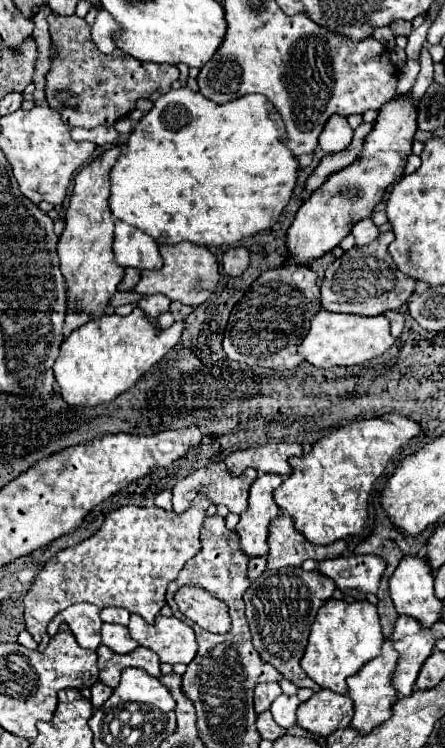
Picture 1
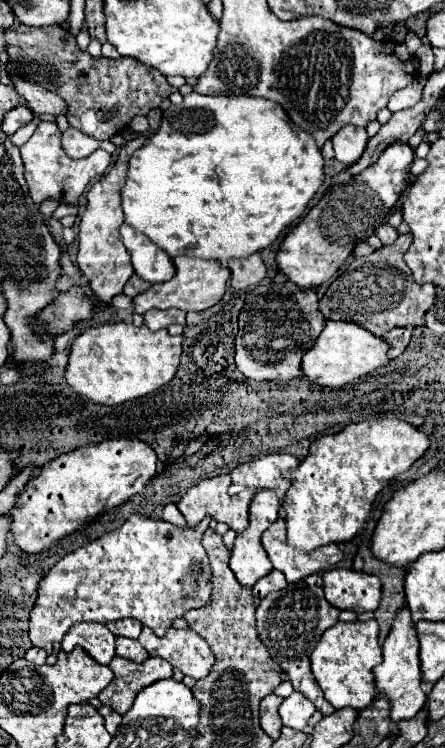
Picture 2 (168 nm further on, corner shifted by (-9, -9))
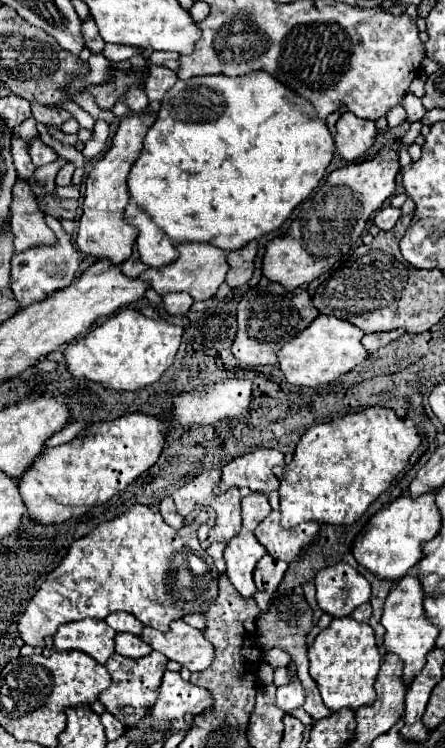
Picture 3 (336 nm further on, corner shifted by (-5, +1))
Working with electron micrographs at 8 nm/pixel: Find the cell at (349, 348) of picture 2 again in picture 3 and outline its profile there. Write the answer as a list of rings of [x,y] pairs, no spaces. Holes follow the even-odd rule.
[[[318,315],[316,321],[304,329],[304,333],[296,335],[288,345],[284,345],[284,349],[280,349],[280,369],[286,375],[286,381],[292,385],[316,387],[330,383],[368,357],[368,351],[362,345],[362,337],[364,331],[352,323],[332,315]]]

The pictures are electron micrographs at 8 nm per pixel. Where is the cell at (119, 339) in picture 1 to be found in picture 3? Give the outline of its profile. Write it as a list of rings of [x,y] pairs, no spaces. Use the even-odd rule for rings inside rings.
[[[120,309],[118,315],[108,317],[102,325],[94,327],[90,333],[86,333],[76,343],[66,345],[64,357],[68,363],[68,371],[74,377],[86,377],[86,379],[100,383],[102,387],[114,389],[114,391],[136,391],[136,389],[148,387],[154,381],[158,381],[162,377],[162,373],[172,365],[174,355],[180,347],[180,337],[182,337],[182,329],[164,321],[164,319],[154,321],[154,319],[148,319],[134,309]]]

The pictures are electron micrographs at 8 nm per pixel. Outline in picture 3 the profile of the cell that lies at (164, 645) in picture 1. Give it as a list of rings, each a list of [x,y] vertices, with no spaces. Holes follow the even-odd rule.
[[[176,619],[170,623],[168,633],[160,633],[152,627],[144,627],[140,639],[146,641],[154,651],[164,653],[168,659],[178,661],[188,671],[204,671],[214,661],[214,647],[202,635],[200,629]]]

